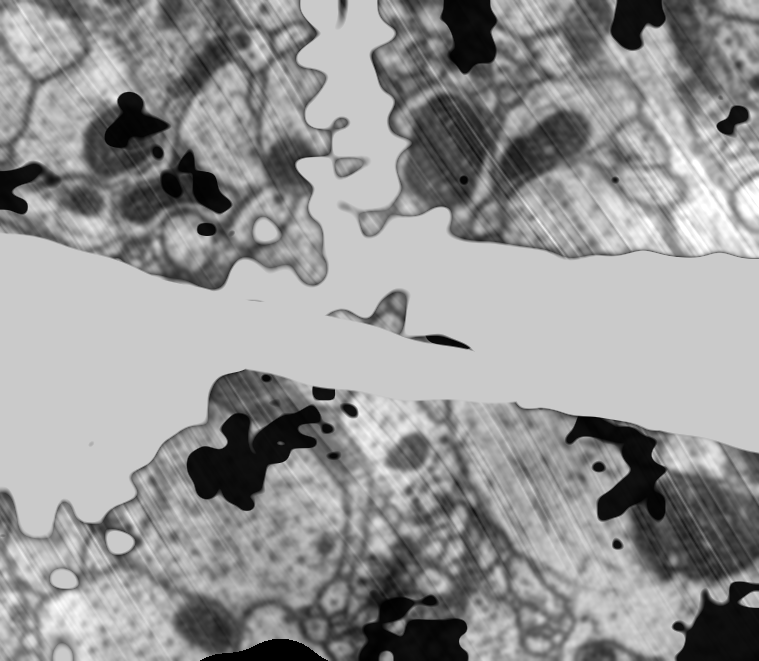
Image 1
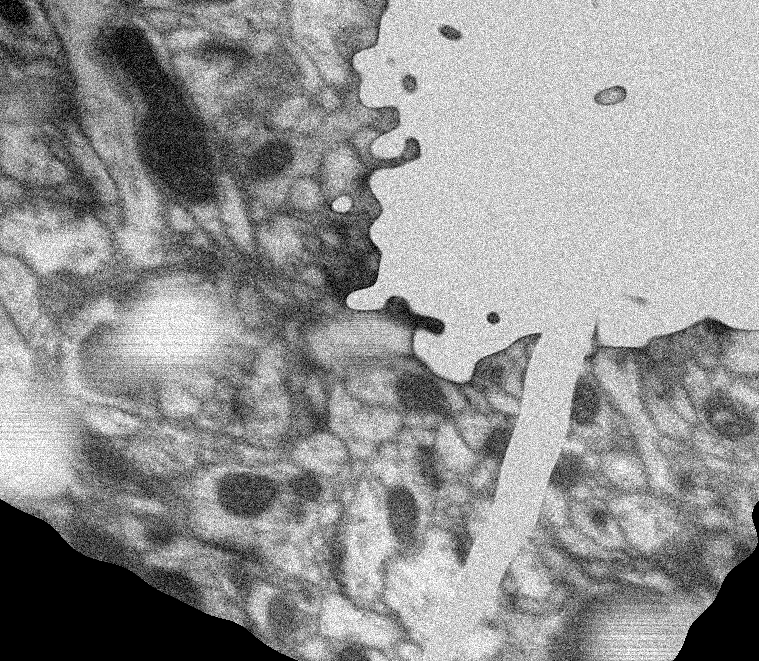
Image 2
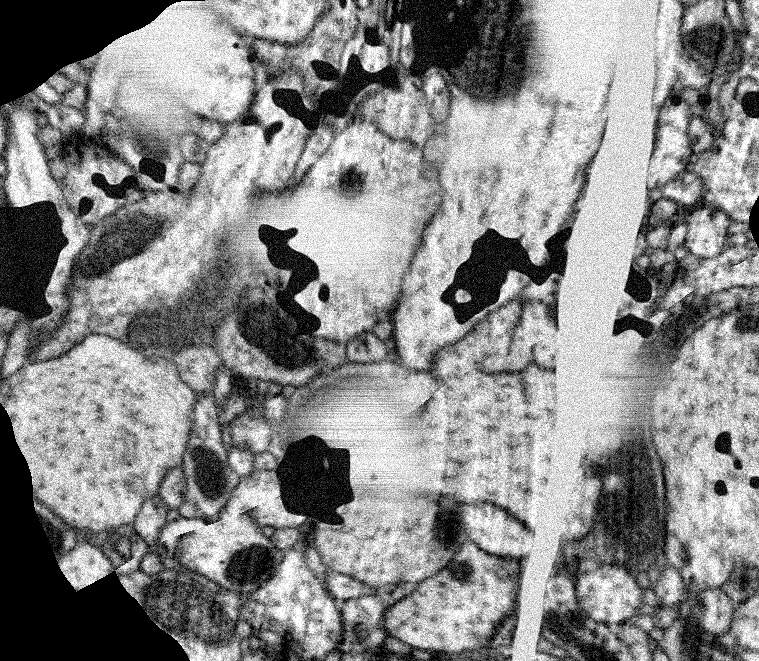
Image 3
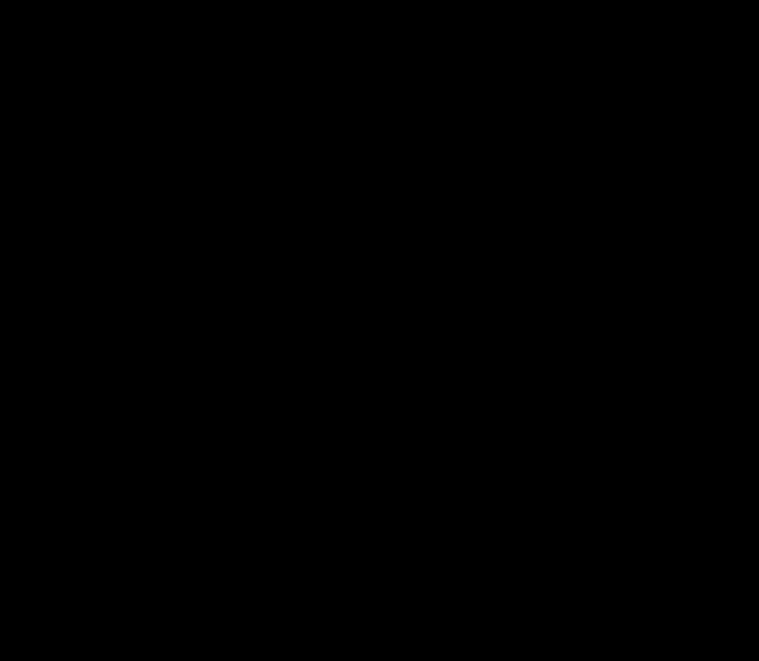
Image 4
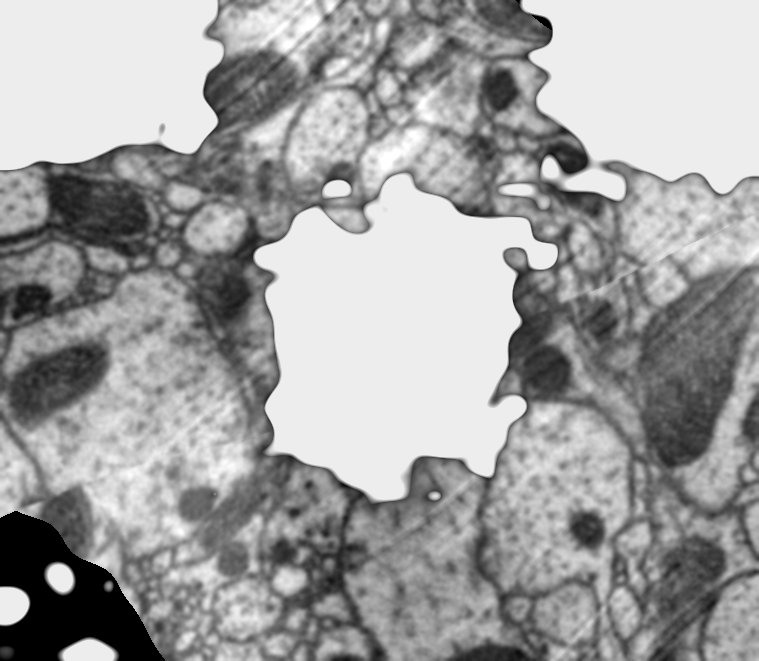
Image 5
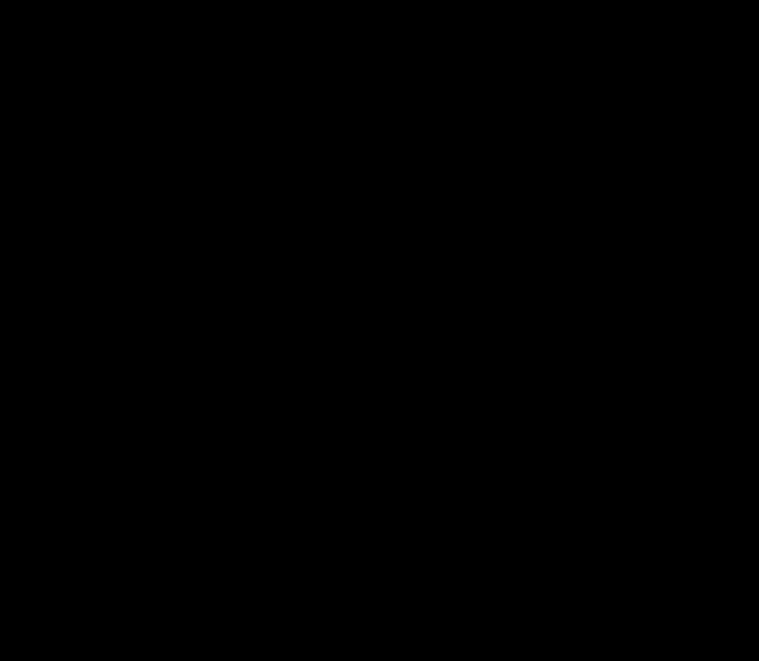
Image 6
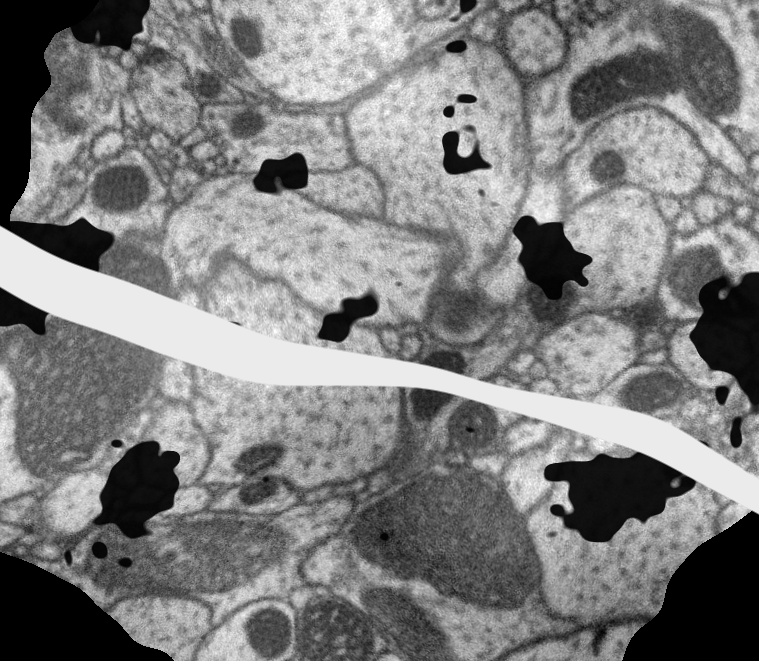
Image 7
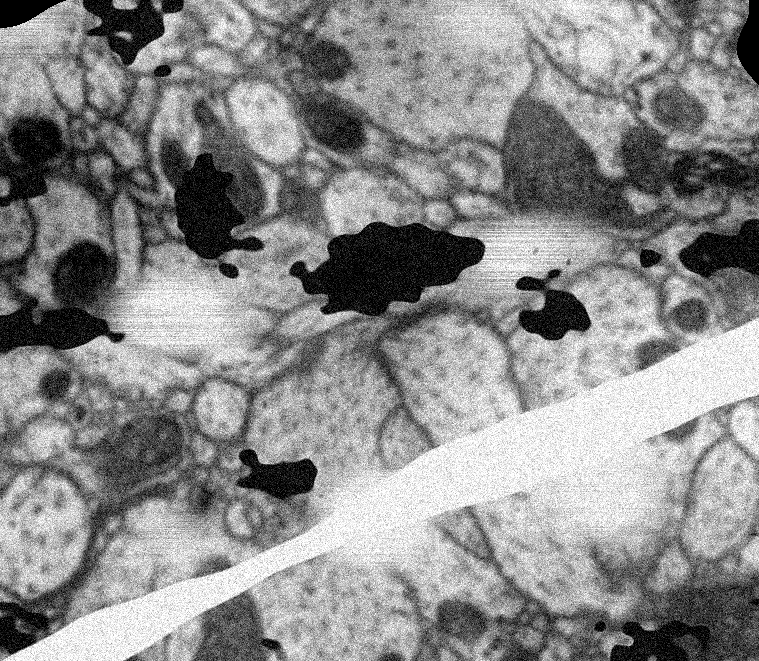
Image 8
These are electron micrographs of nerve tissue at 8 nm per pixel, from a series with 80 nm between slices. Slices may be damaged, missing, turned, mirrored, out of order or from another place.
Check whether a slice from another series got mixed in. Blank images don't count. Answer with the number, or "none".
2

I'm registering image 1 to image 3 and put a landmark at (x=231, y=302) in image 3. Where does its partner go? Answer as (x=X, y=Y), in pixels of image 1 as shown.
(x=589, y=120)

